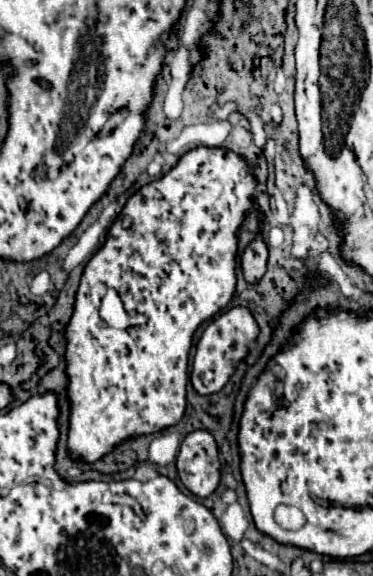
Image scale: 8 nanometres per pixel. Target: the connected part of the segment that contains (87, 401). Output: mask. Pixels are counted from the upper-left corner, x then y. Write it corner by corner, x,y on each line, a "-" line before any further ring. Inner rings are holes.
198,146
192,152
184,154
178,164
164,174
160,180
150,182
148,186
140,188
124,206
120,218
112,224
108,240
104,242
104,246
90,258
90,262
84,268
82,280
80,280
80,288
76,294
76,306
74,306
74,314
72,320
66,328
66,338
68,338
68,376
70,376
70,386
68,386
68,396
72,402
72,412
70,412
70,434
68,434
68,448
70,454
74,458
80,458
84,462
96,462
100,460
104,454
108,454
116,444
120,444
124,438
136,436
136,434
150,434
150,432
160,432
166,426
174,426
182,414
184,414
184,406
186,406
186,368
188,368
188,352
192,346
192,336
196,332
196,328
212,318
218,310
222,310
230,300
232,294
236,290
236,230
244,220
244,214
248,208
254,206
252,200
252,192
254,192
254,180
252,176
242,176
242,168
246,166
246,160
226,148
206,148
206,146
-
126,216
134,222
132,228
124,228
124,220
-
106,290
116,290
126,306
128,314
144,314
146,316
146,324
140,326
130,326
126,330
114,330
110,328
98,314
98,306
100,306
100,298

